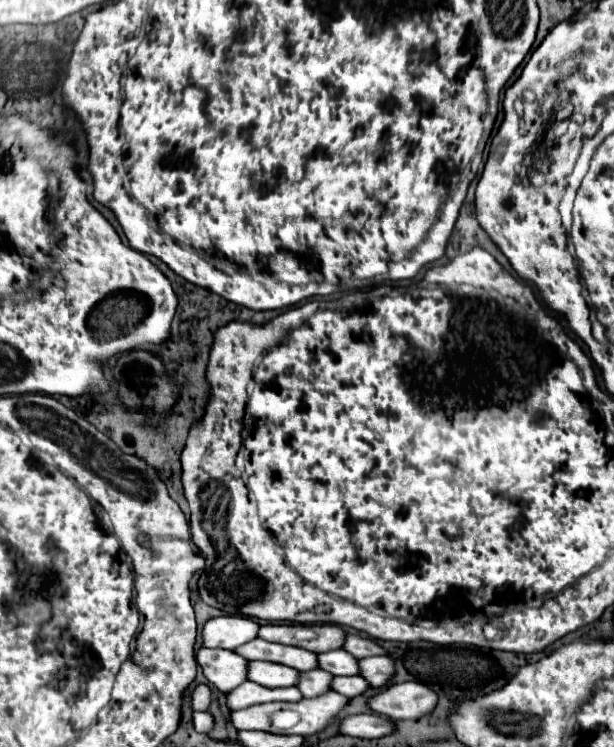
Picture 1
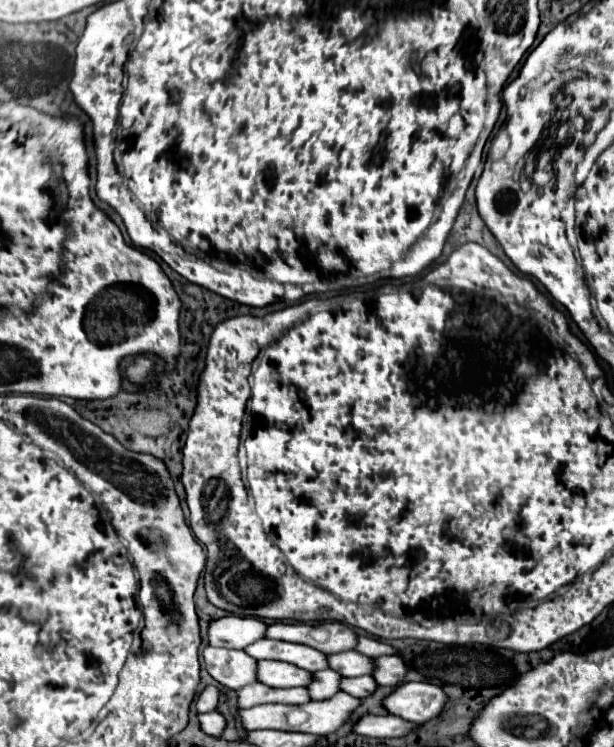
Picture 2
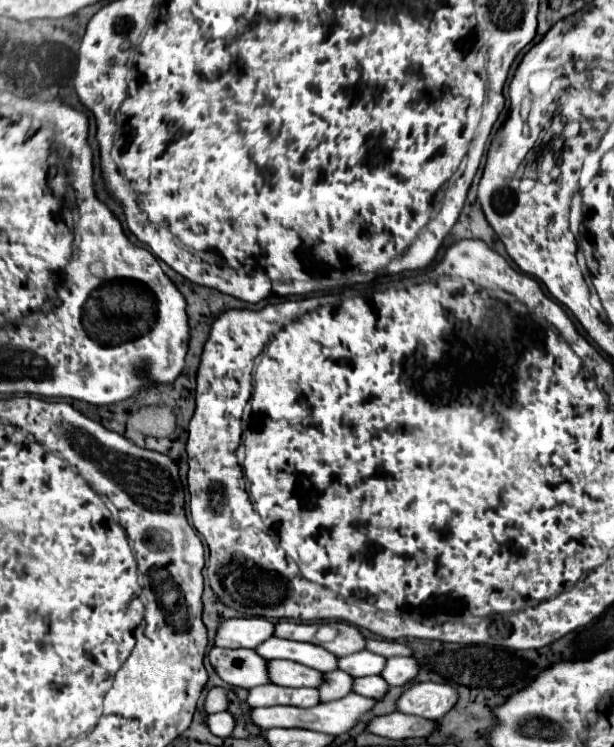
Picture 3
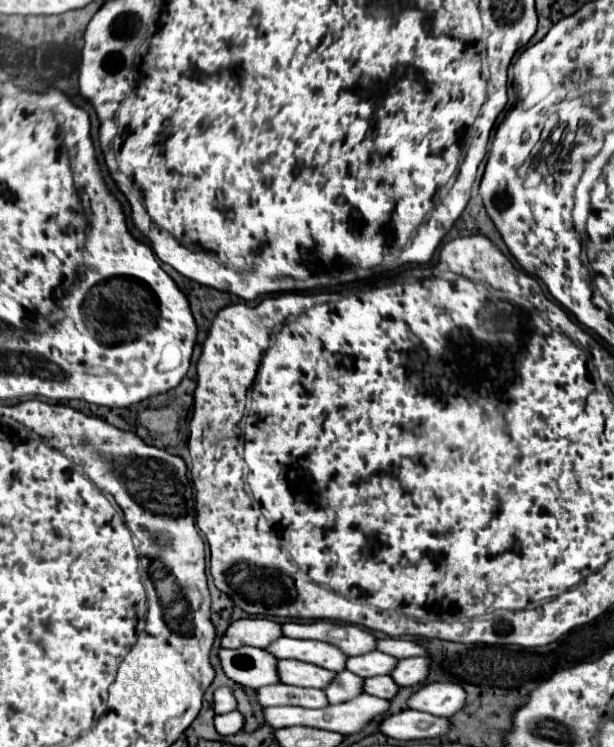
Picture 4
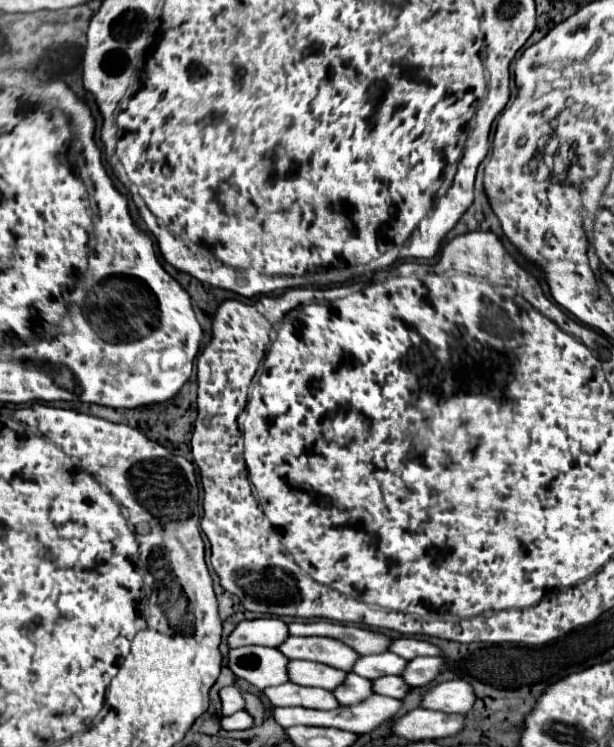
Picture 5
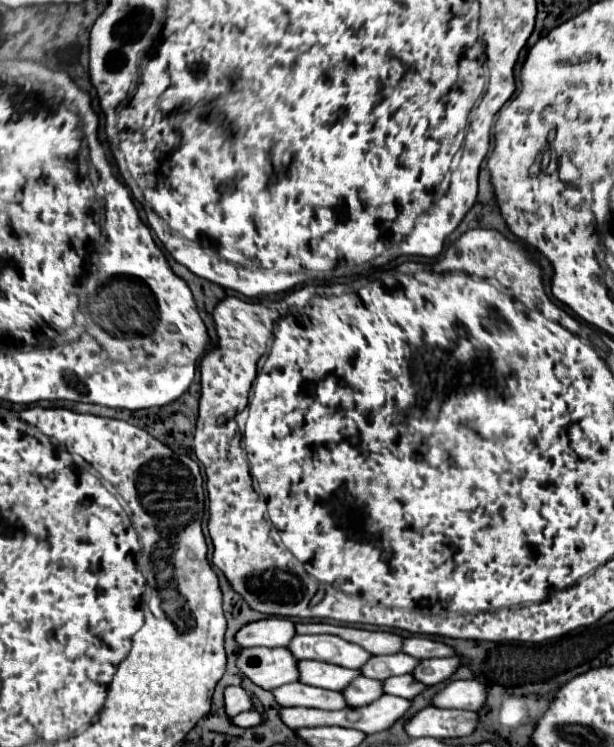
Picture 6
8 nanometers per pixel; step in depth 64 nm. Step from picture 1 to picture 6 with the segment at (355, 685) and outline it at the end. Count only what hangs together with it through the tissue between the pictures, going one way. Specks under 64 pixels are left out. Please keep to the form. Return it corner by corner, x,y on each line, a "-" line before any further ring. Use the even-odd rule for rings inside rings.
404,674
404,676
392,676
388,680
384,680
384,692
392,694
392,696
400,696
400,698
416,698
420,692
424,692
426,686
422,686
418,680
412,680
412,674

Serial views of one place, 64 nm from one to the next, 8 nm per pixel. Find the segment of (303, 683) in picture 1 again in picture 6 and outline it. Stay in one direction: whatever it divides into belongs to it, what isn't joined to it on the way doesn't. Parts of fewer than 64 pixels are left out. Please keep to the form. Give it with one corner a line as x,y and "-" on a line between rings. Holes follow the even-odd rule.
360,676
346,690
342,690
342,694
344,694
348,706
360,708
360,706
372,704
372,700
378,700
380,696
384,696
384,688
382,688
380,680

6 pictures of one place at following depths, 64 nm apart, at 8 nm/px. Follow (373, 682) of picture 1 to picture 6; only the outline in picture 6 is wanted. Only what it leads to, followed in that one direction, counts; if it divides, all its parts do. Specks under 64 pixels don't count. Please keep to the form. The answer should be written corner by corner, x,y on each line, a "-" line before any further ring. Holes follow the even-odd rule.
450,656
450,658
430,658
430,660
422,660
416,668
414,668
414,678
426,686
434,686
440,682
448,682
452,678
452,674
462,666
462,658
460,656

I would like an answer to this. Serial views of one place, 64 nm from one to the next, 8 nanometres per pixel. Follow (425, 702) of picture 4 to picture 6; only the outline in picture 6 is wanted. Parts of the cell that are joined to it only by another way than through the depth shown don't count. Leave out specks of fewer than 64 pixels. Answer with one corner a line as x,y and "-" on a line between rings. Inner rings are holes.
454,680
454,682
448,682
446,688
434,696
434,706
480,710
486,702
486,696
488,696
486,684
478,680

